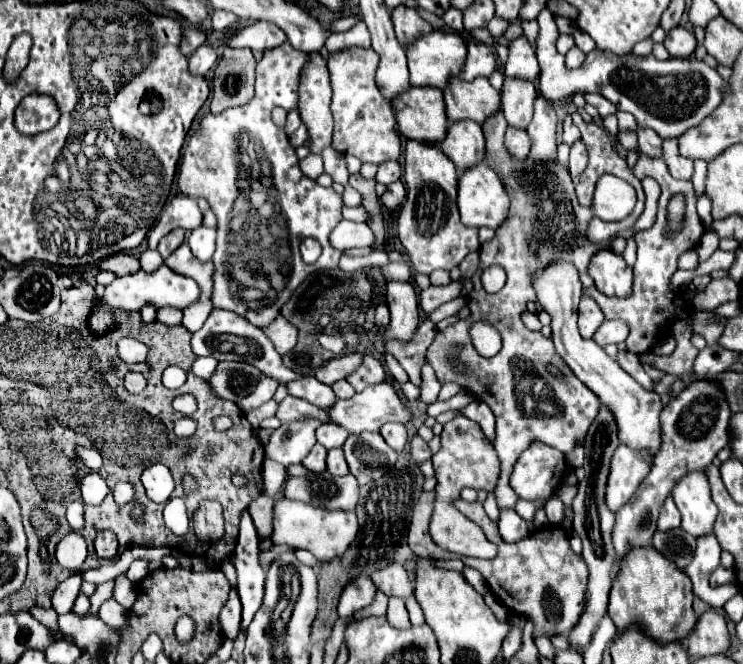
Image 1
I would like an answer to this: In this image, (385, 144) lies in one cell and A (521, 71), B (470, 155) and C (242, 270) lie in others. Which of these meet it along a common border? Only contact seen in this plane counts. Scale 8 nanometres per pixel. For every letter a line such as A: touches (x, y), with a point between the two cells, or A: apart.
A: apart
B: apart
C: touches (330, 103)

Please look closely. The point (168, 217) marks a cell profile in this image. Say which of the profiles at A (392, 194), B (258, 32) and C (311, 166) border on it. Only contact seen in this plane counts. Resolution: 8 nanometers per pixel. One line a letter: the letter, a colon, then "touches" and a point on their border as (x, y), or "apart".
A: apart
B: apart
C: apart

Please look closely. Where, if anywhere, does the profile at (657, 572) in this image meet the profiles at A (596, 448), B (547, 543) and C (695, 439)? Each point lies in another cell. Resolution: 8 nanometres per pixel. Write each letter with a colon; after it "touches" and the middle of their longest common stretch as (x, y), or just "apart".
A: touches (610, 589)
B: apart
C: touches (629, 549)

